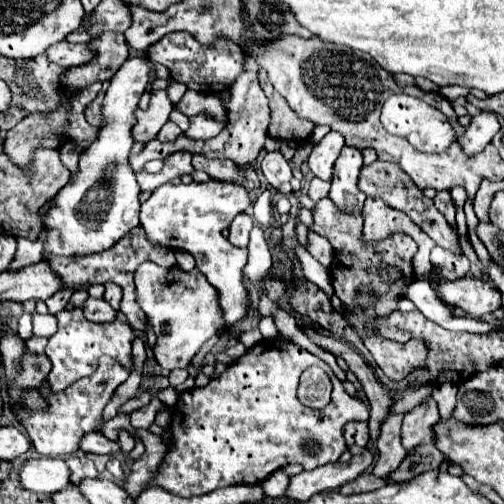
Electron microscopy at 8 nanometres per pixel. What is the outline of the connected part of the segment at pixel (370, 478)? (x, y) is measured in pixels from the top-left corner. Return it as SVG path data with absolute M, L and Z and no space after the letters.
M362 473L358 479L354 479L352 483L344 485L338 489L338 493L342 495L354 495L354 493L368 493L368 491L374 491L374 489L380 489L382 485L386 485L384 479L380 477L374 477L372 473Z

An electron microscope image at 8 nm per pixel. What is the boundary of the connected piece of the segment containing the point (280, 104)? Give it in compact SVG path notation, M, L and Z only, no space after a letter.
M260 69L260 87L264 89L268 101L270 101L270 131L268 135L274 139L282 139L282 141L306 141L314 129L314 125L310 121L300 119L290 107L288 103L274 91L272 83L266 77L266 71Z

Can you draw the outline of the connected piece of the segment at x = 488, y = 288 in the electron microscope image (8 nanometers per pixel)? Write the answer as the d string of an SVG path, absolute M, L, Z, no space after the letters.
M462 277L456 281L440 281L436 287L440 299L460 307L472 317L492 313L500 307L500 291L490 281Z

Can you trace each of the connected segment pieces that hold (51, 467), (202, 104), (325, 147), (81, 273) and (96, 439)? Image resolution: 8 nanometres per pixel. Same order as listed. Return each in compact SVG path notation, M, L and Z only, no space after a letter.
M42 457L26 461L20 471L20 483L34 493L58 493L70 483L70 469L60 457Z
M186 91L184 97L180 99L180 103L174 105L180 113L184 113L186 117L190 115L198 115L198 113L206 113L216 117L218 121L226 121L226 107L224 103L212 95L212 93L198 93L198 91Z
M330 131L310 153L308 157L308 167L310 171L322 179L322 181L330 181L332 179L332 167L334 161L340 155L340 149L344 145L344 139L338 131Z
M130 233L126 237L122 237L114 247L110 247L110 251L102 251L96 255L88 255L76 261L66 261L64 265L64 257L50 257L50 267L54 269L54 273L62 279L62 283L70 289L78 289L78 287L88 287L92 283L116 283L122 287L122 301L120 301L120 311L126 315L128 323L136 329L136 331L144 331L146 329L146 313L138 307L136 303L136 287L134 287L134 271L140 263L148 261L148 259L158 259L156 255L162 255L160 247L154 245L146 245L146 247L138 247L138 233Z
M90 433L90 435L84 435L84 437L82 437L80 449L82 449L84 453L104 455L104 453L114 453L114 451L118 451L120 447L118 447L116 441L108 441L102 433Z

